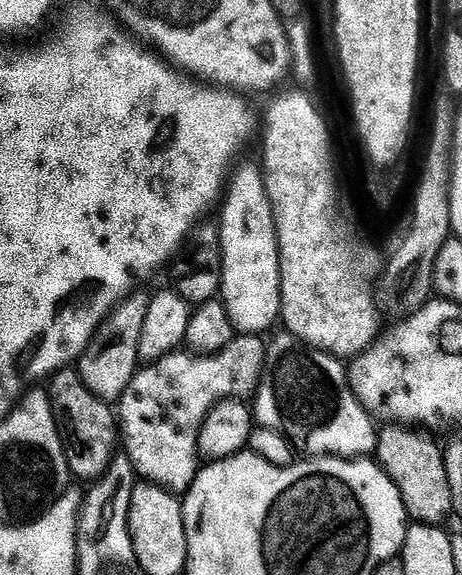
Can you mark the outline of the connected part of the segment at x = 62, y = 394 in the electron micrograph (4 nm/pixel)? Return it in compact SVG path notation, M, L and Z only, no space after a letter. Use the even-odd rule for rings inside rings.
M67 366L53 372L46 391L52 402L52 413L64 443L68 471L80 480L100 480L118 452L118 416L107 403L98 399L84 385L79 371Z

